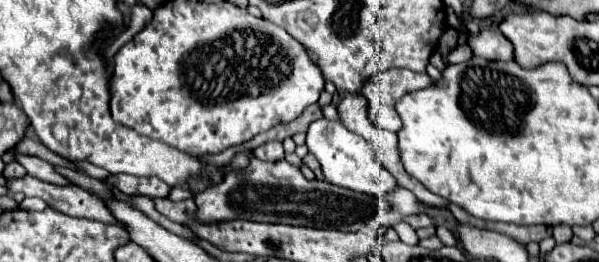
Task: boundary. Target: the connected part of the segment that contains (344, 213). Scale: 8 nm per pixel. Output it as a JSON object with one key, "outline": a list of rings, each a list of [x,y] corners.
{"outline":[[[252,156],[246,170],[230,172],[220,184],[208,188],[194,196],[198,202],[198,218],[202,222],[220,222],[222,218],[242,218],[254,222],[270,224],[290,224],[308,228],[330,228],[342,232],[356,230],[378,230],[402,222],[404,216],[422,214],[424,204],[418,202],[410,190],[398,188],[398,194],[390,198],[366,198],[366,194],[354,194],[352,190],[342,190],[330,186],[324,180],[306,180],[298,168],[282,162],[260,162]]]}

